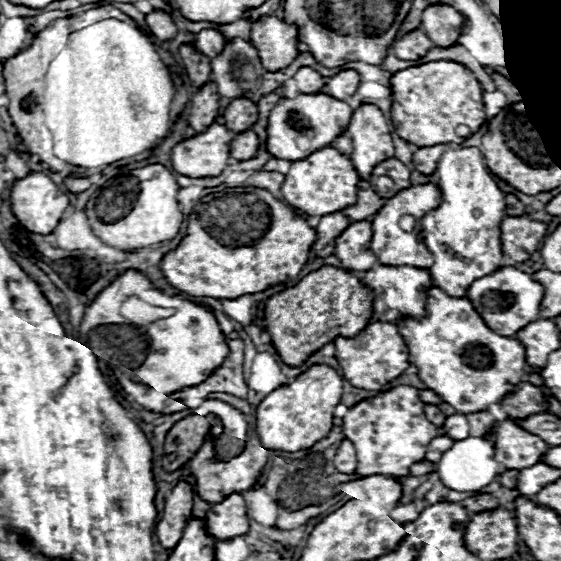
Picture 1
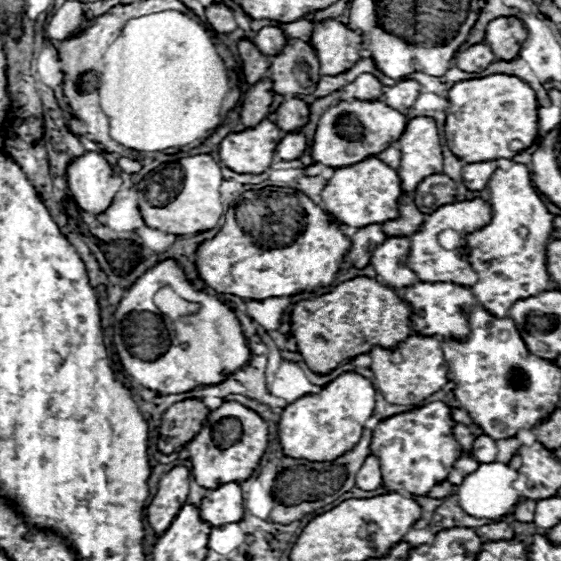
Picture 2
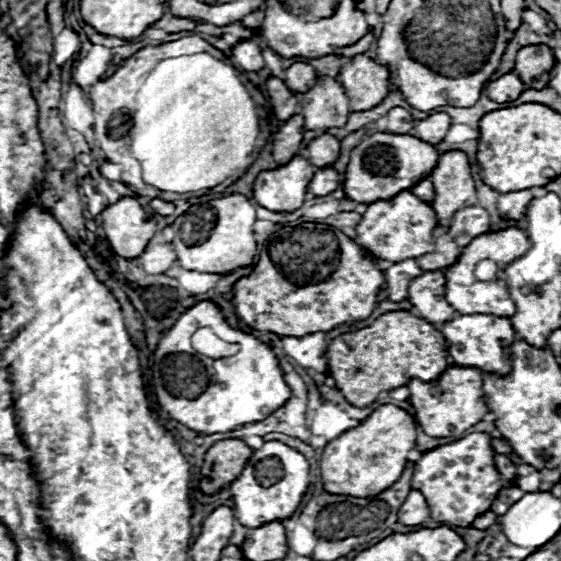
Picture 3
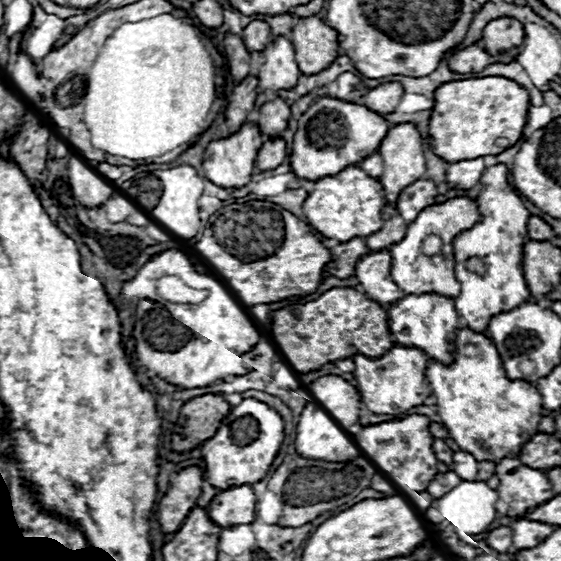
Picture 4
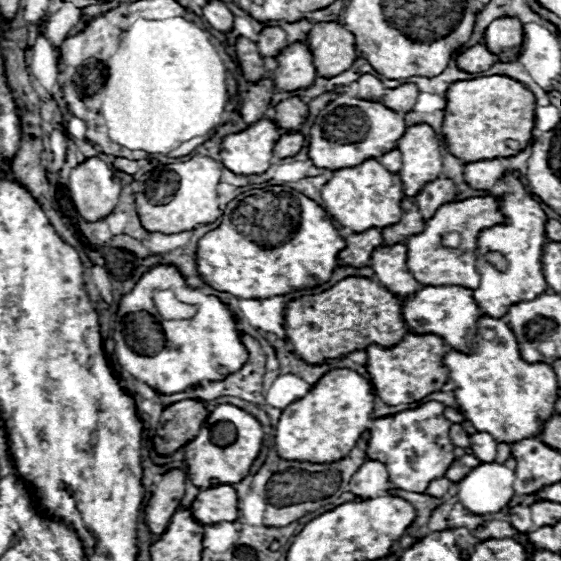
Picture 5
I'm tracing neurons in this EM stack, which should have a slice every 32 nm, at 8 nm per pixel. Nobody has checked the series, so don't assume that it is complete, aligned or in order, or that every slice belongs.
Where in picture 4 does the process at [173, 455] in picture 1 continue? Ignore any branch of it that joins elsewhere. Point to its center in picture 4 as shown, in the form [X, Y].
[201, 418]

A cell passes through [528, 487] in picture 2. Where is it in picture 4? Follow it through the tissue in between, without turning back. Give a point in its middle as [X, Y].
[521, 490]

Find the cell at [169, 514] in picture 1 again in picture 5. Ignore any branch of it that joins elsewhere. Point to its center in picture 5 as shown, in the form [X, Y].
[168, 495]

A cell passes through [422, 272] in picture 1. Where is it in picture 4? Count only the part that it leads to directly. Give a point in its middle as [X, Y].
[429, 323]

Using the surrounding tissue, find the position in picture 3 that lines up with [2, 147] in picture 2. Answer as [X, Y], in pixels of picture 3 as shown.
[35, 193]

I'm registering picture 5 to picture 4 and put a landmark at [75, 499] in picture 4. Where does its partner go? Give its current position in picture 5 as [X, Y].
[67, 504]

